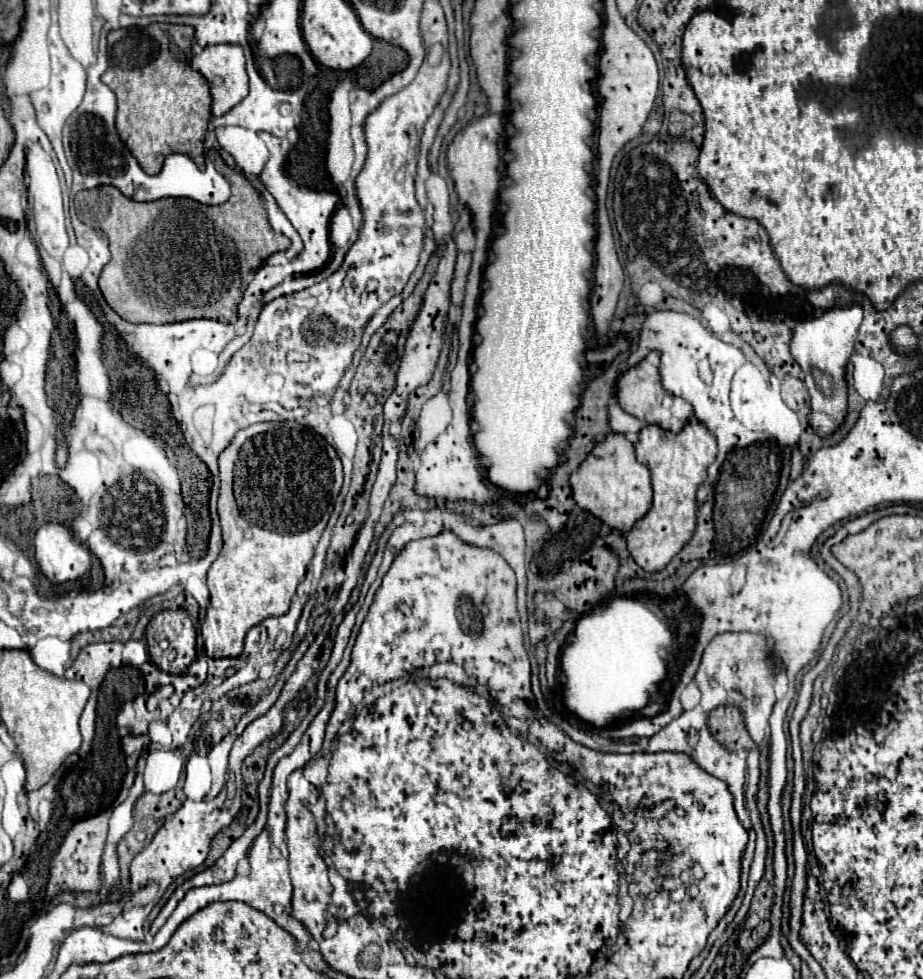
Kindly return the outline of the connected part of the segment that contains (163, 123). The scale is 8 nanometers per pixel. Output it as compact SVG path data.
M150 24L144 28L120 28L108 32L108 56L110 64L108 70L102 74L102 82L116 94L118 98L118 112L116 112L116 130L138 160L146 174L158 174L164 158L168 154L180 152L188 154L198 168L204 168L204 134L210 122L210 88L206 78L192 70L192 26L178 26L178 24Z

